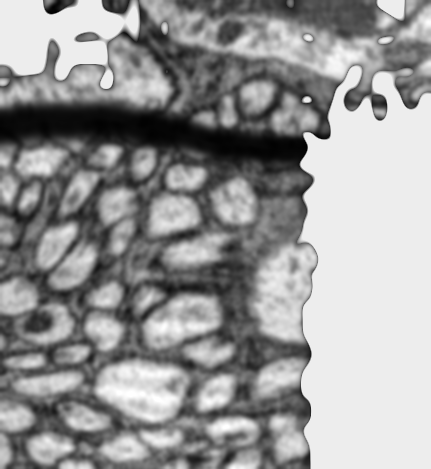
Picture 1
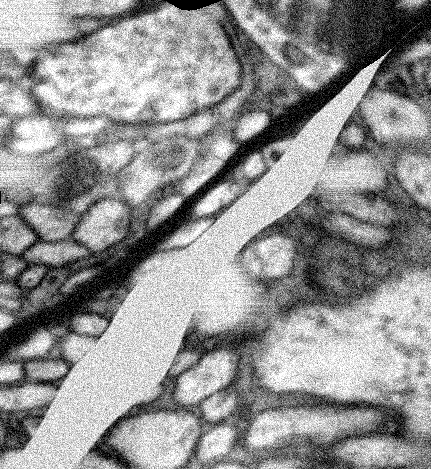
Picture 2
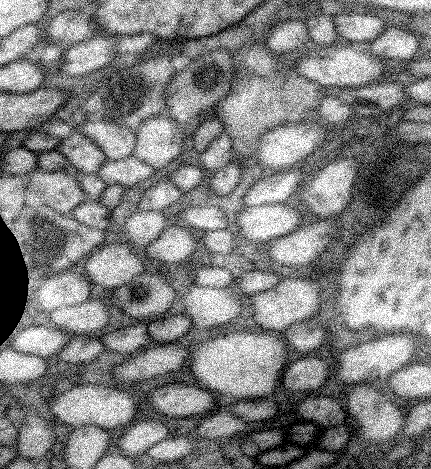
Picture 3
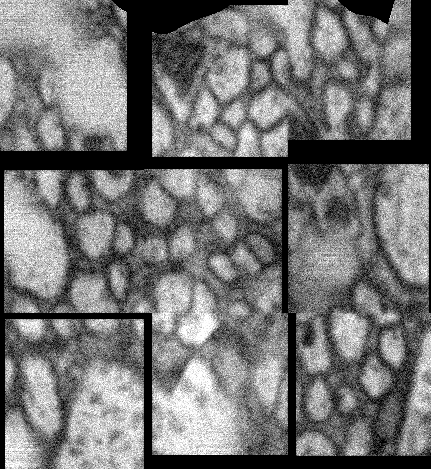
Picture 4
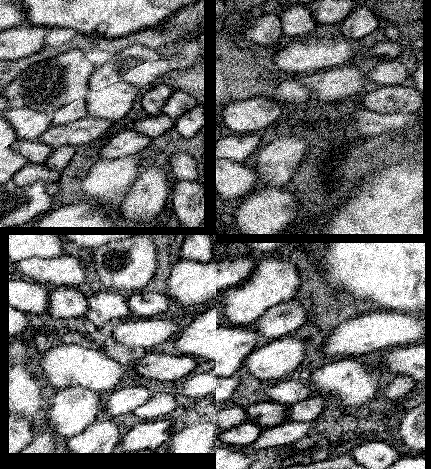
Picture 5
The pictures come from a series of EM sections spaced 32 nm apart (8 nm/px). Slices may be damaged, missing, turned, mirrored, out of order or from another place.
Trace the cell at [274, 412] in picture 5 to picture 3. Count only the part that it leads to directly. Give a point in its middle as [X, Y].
[303, 435]

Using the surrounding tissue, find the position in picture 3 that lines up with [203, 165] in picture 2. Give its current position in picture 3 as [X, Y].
[238, 82]

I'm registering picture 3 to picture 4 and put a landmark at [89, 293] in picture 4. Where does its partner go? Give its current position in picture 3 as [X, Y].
[280, 308]

